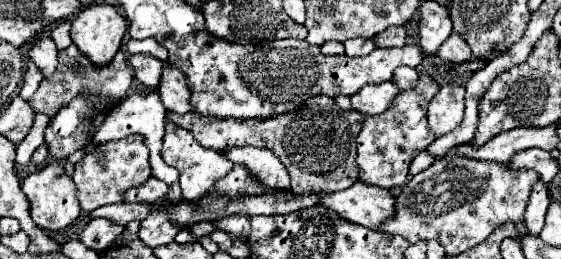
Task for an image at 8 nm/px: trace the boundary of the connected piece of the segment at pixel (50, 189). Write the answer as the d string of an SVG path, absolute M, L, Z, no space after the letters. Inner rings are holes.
M58 161L48 163L46 167L38 169L36 173L30 173L24 181L22 181L22 191L26 193L28 201L30 201L30 213L32 213L32 221L44 229L44 231L62 231L68 225L72 225L78 217L80 217L80 203L76 199L76 185L74 181L66 175L64 165Z

